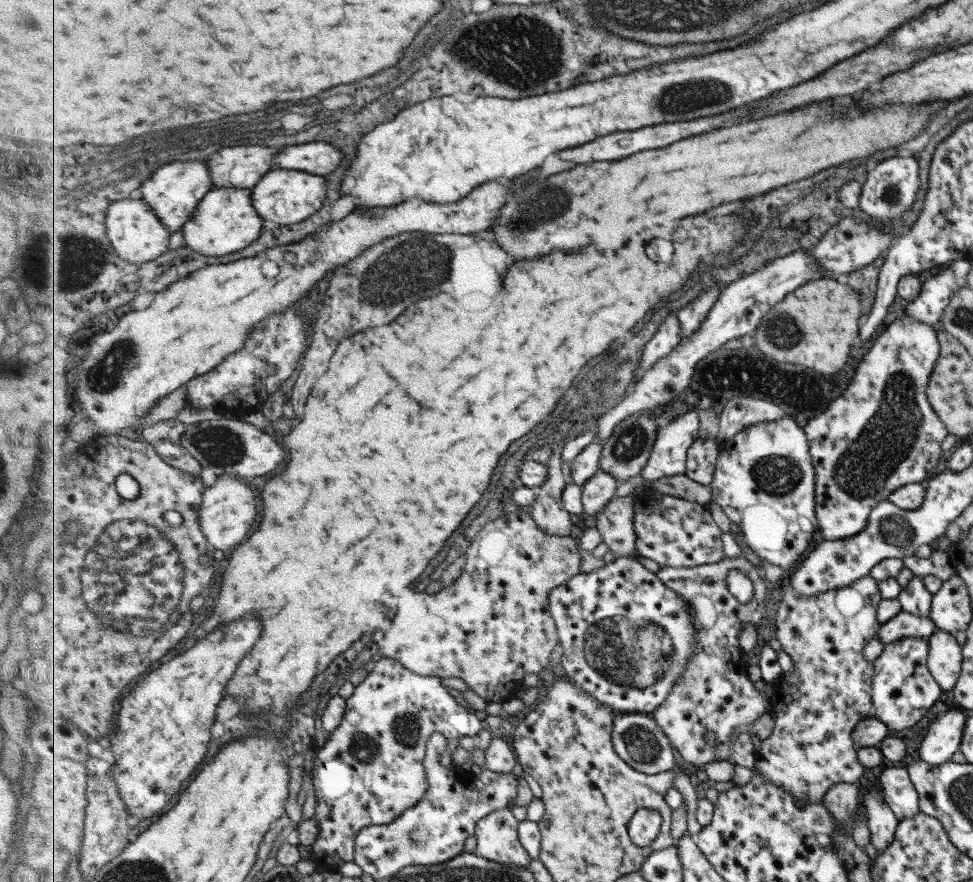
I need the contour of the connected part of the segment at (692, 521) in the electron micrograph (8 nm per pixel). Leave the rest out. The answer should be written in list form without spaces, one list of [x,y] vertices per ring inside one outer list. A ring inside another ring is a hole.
[[[659,492],[645,494],[642,500],[635,502],[635,532],[637,553],[661,567],[691,568],[727,559],[719,524],[713,520],[708,506],[697,502]]]

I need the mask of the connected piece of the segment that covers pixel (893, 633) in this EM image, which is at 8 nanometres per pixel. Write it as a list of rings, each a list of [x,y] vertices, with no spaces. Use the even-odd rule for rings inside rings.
[[[901,610],[887,623],[880,625],[876,635],[884,646],[884,644],[909,636],[928,638],[935,630],[928,616],[920,617]]]

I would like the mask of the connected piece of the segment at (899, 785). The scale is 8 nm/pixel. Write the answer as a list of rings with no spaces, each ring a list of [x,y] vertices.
[[[888,766],[883,769],[876,778],[878,779],[878,784],[882,789],[882,799],[891,809],[891,812],[895,815],[895,818],[898,821],[903,820],[904,818],[909,818],[918,813],[917,793],[912,782],[908,779],[906,769],[903,769],[902,767],[894,768],[892,766]]]

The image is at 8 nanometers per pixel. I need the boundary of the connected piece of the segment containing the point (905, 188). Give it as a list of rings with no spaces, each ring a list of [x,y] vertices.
[[[889,158],[867,170],[865,182],[860,186],[858,208],[873,218],[873,222],[891,222],[903,216],[913,202],[919,188],[918,166],[915,158]]]

